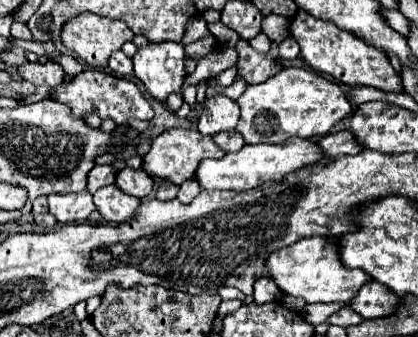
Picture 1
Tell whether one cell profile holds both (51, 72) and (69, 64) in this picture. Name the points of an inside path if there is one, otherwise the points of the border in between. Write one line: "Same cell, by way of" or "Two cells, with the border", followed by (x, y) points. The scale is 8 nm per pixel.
Two cells, with the border (50, 60), (55, 61), (56, 63), (58, 63), (58, 65), (61, 65), (62, 69), (65, 71), (65, 74)

